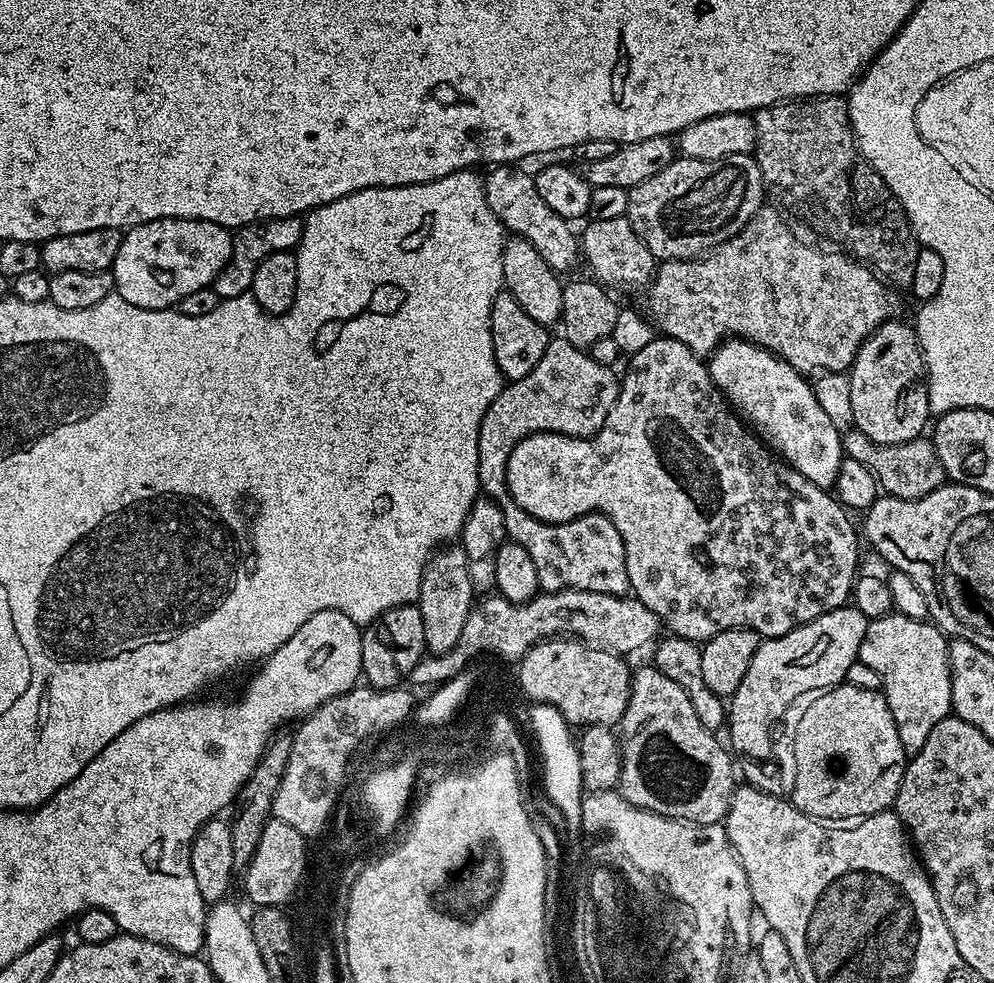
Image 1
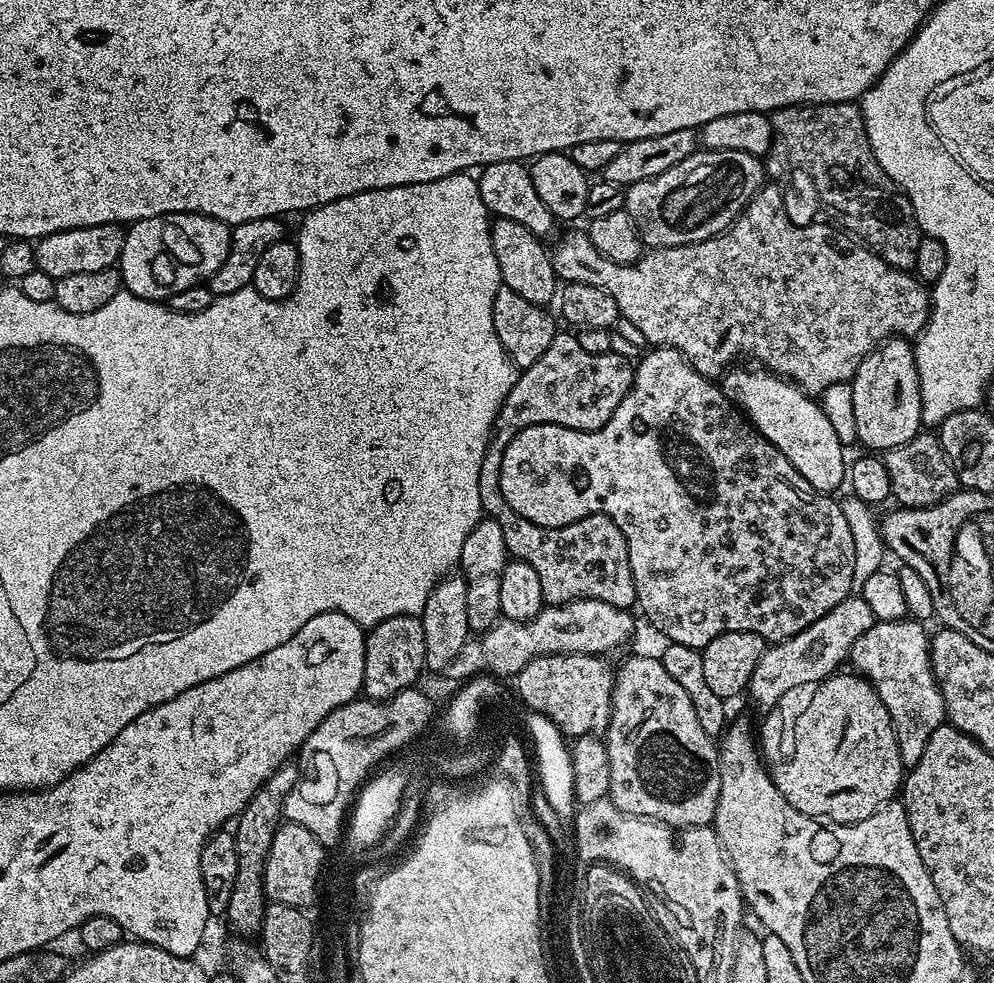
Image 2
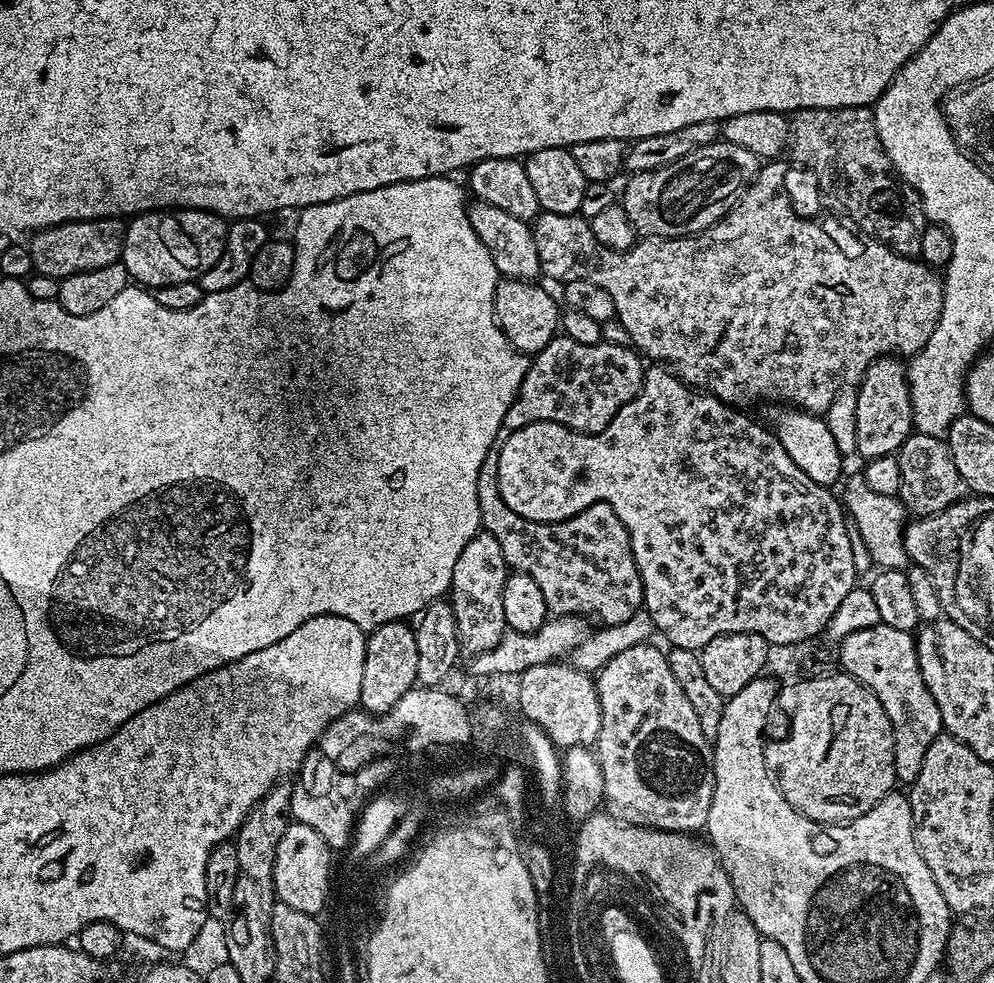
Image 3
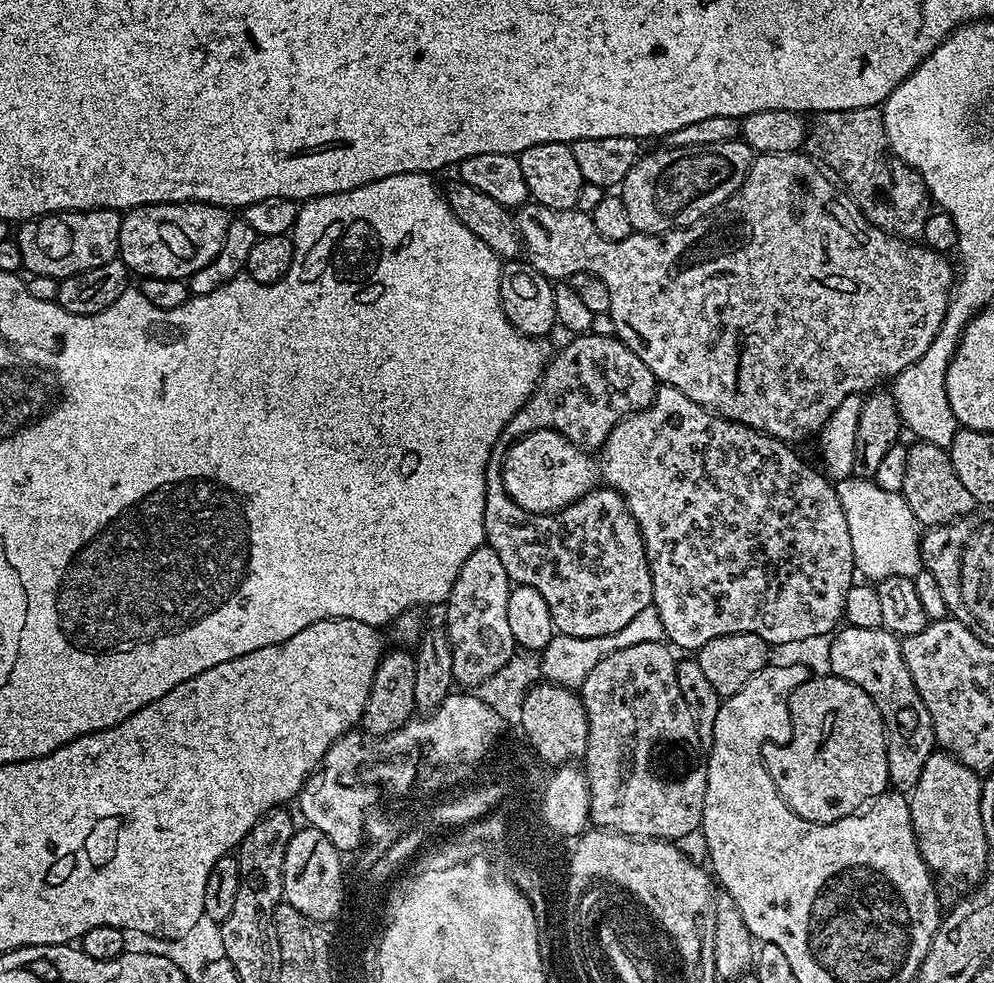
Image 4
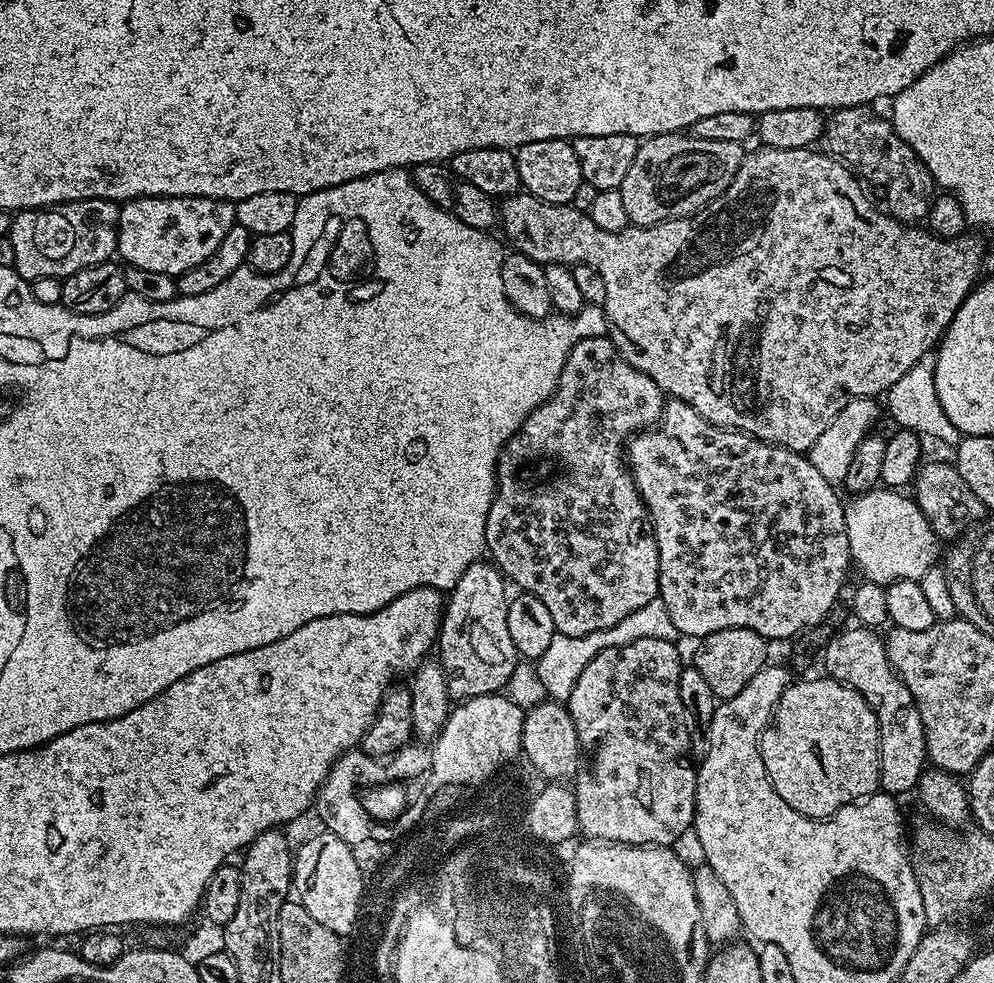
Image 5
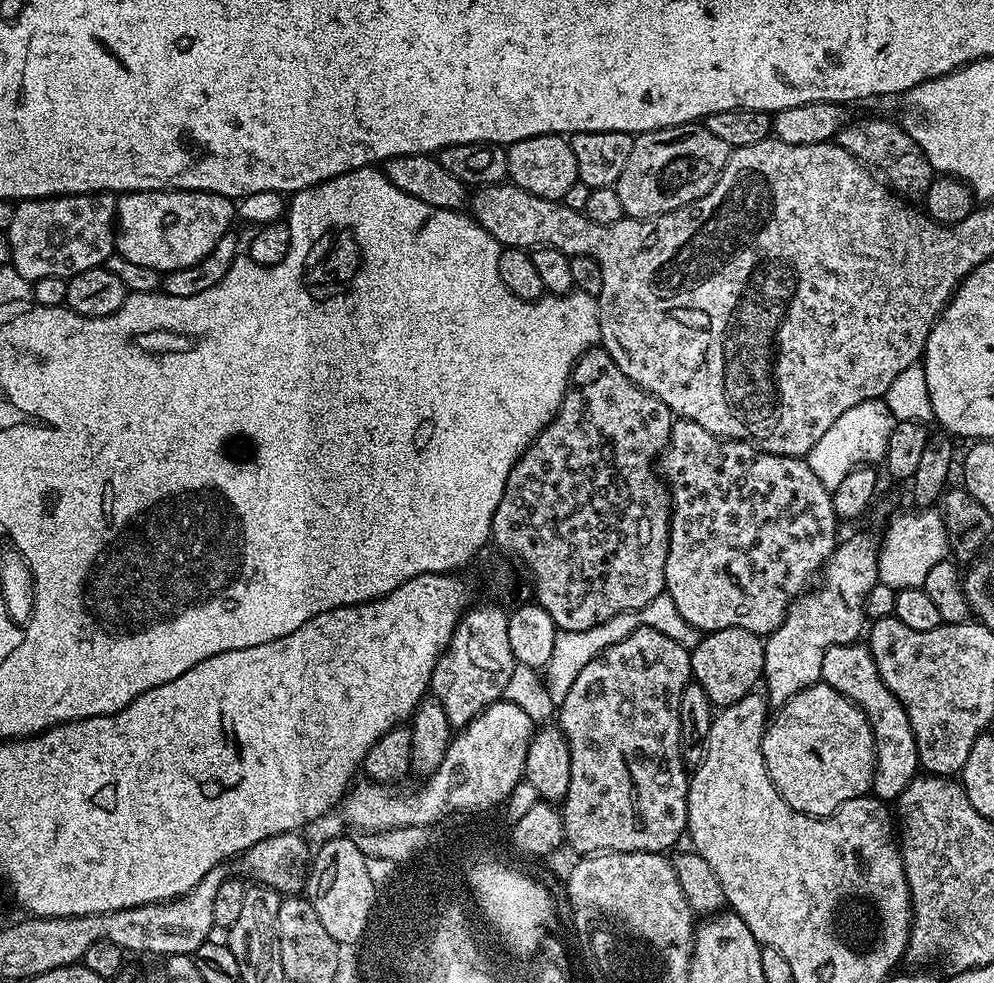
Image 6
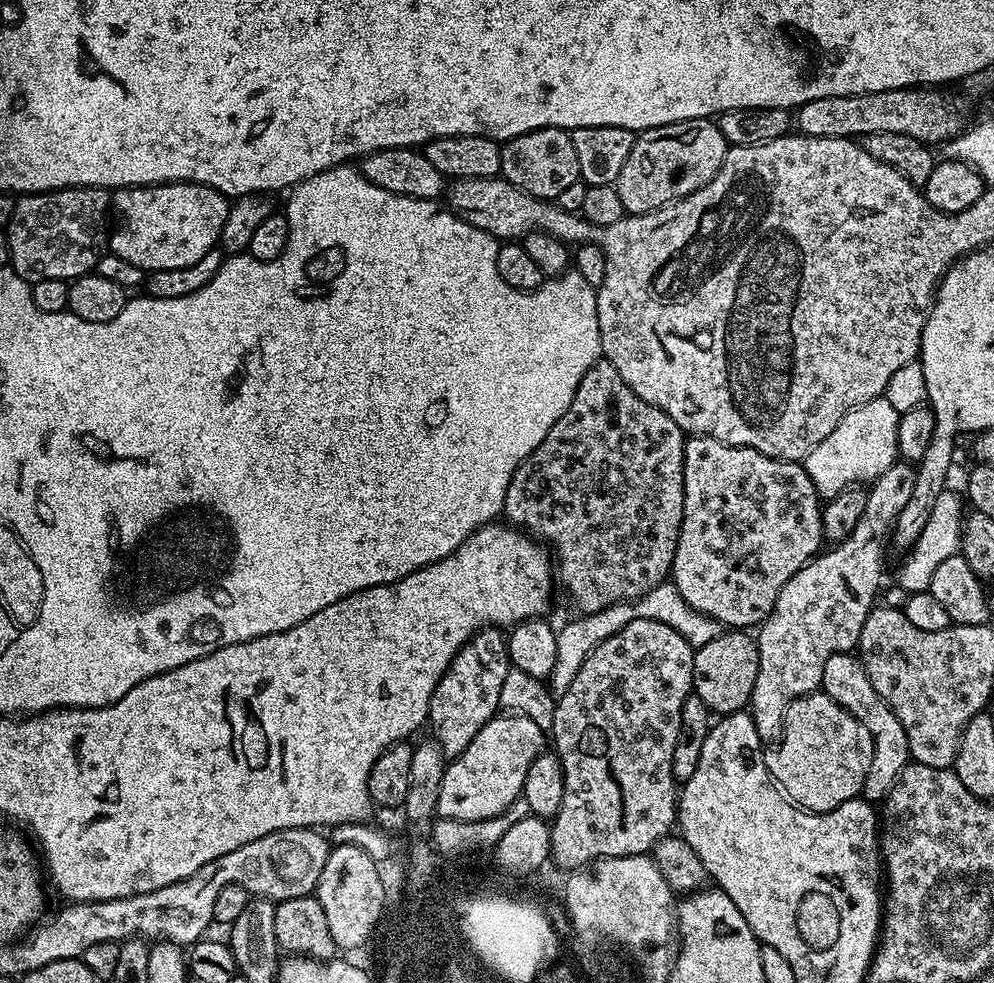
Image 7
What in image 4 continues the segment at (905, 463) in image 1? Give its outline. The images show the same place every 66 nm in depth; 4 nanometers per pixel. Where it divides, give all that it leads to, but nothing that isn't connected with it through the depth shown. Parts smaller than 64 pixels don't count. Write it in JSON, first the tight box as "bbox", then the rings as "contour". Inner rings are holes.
{"bbox":[901,441,977,529],"contour":[[[915,441],[912,444],[908,448],[901,493],[917,522],[925,529],[936,528],[939,524],[952,524],[959,516],[969,516],[971,512],[977,511],[974,494],[962,486],[962,478],[958,478],[954,470],[951,455],[932,443]]]}

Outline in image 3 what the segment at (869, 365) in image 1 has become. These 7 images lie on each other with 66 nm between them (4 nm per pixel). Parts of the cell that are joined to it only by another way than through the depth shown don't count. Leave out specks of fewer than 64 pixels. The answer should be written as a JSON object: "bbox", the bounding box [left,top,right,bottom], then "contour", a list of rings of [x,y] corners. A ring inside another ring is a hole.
{"bbox":[856,358,914,462],"contour":[[[881,358],[866,370],[864,379],[856,388],[858,398],[858,442],[856,443],[856,456],[869,462],[879,456],[899,453],[908,436],[914,432],[912,427],[912,403],[908,397],[908,373],[905,365],[896,358]]]}

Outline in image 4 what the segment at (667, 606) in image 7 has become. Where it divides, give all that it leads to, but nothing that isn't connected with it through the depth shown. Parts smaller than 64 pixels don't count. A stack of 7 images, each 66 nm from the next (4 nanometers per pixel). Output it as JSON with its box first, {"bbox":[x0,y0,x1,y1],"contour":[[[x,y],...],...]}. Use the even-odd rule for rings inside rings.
{"bbox":[539,607,665,689],"contour":[[[654,607],[642,610],[622,626],[622,630],[614,630],[614,634],[602,634],[598,638],[574,638],[573,636],[553,635],[552,640],[539,653],[541,677],[549,684],[560,684],[563,688],[579,689],[580,684],[606,658],[606,654],[614,654],[614,650],[622,650],[626,646],[638,646],[638,642],[661,642],[665,639],[662,618],[658,618],[658,610]]]}

